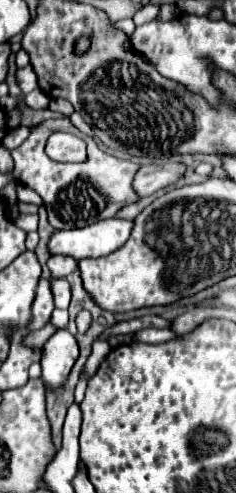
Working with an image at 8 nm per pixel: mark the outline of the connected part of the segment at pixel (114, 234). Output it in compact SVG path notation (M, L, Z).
M107 218L77 230L59 230L49 242L51 254L65 254L71 258L99 258L115 252L127 242L133 230L131 220Z

